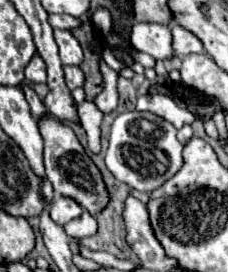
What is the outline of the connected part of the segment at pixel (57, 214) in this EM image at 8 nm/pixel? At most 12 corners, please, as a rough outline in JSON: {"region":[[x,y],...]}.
{"region":[[55,194],[49,216],[63,226],[83,210],[71,198]]}

